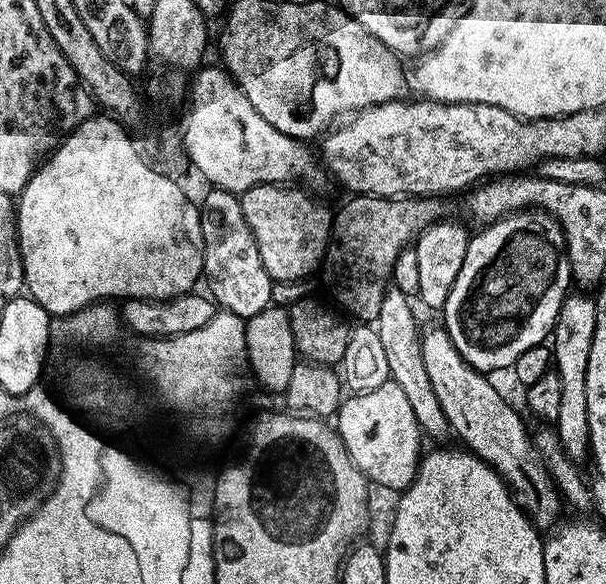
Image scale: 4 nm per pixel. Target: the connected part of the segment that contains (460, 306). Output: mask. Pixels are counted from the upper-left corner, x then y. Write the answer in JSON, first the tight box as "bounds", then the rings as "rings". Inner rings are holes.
{"bounds":[443,210,571,374],"rings":[[[522,210],[500,216],[493,224],[486,224],[469,237],[467,258],[463,258],[463,270],[447,294],[443,309],[443,327],[448,332],[455,350],[477,372],[494,374],[500,368],[512,369],[525,350],[544,345],[550,339],[561,303],[571,288],[569,251],[559,222],[540,210]]]}

